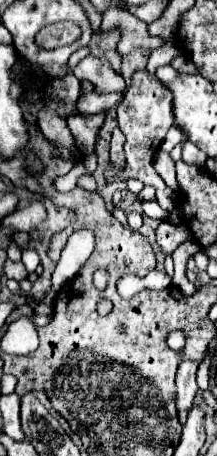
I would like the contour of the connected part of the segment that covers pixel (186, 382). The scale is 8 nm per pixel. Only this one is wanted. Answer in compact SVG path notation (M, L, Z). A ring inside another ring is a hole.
M182 362L178 366L178 374L176 374L176 410L178 412L192 408L192 400L198 394L196 370L198 370L196 362Z

